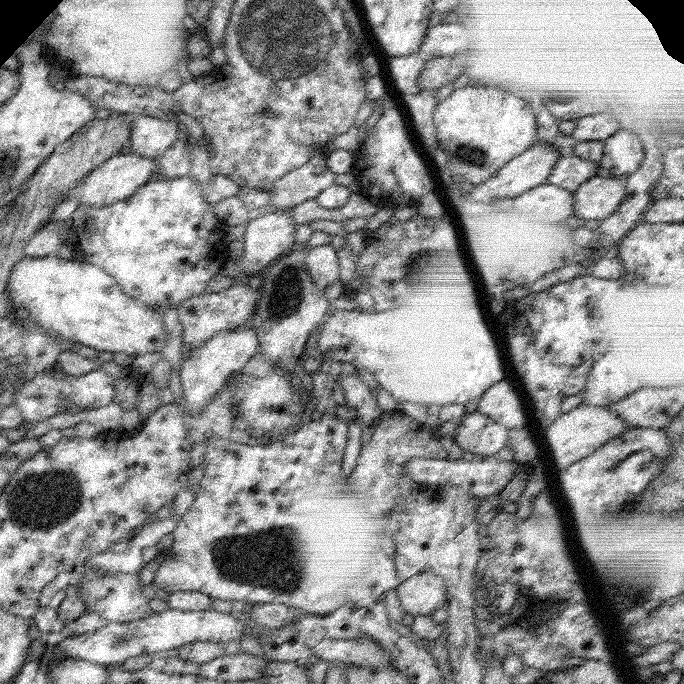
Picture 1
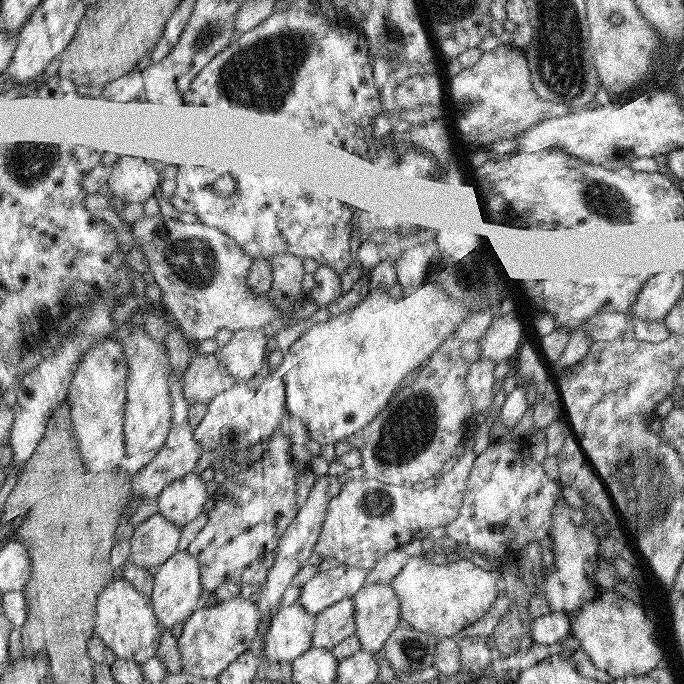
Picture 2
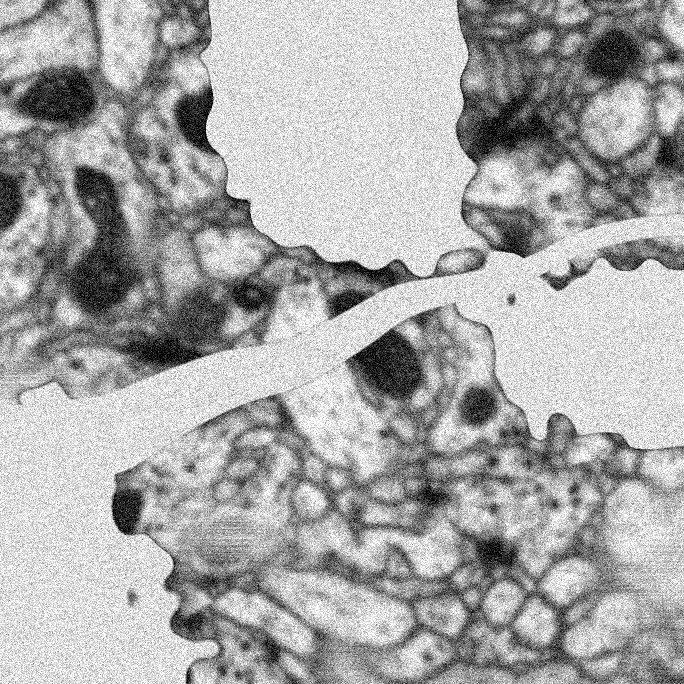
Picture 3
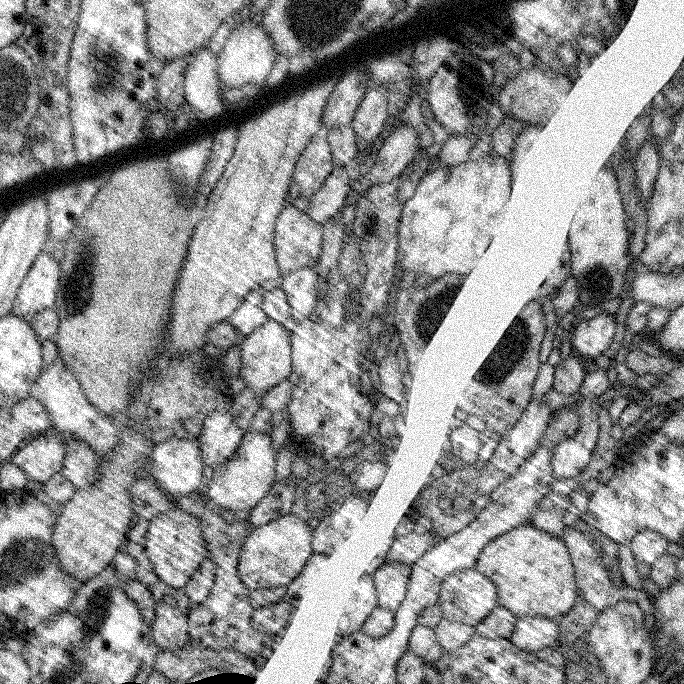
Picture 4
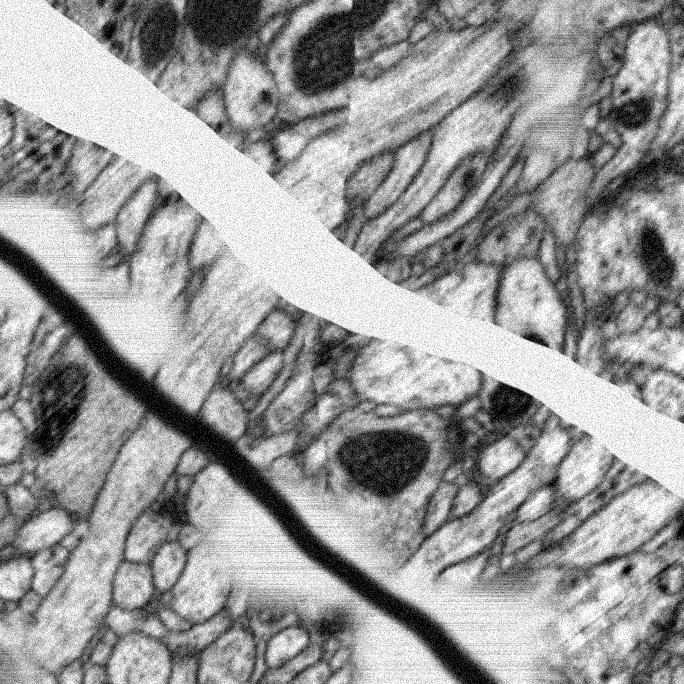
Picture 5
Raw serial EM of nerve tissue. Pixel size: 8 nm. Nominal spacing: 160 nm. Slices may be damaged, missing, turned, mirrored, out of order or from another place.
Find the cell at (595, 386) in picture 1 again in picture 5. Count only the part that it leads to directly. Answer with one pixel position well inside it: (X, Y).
(166, 566)

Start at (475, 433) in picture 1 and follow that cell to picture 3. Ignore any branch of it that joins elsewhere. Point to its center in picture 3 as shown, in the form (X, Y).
(310, 502)

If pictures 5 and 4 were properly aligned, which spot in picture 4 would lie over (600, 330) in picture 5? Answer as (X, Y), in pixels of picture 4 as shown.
(668, 271)

